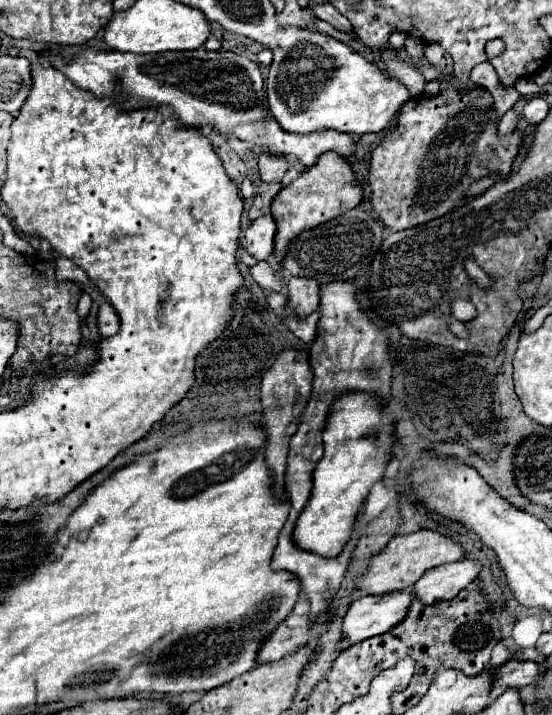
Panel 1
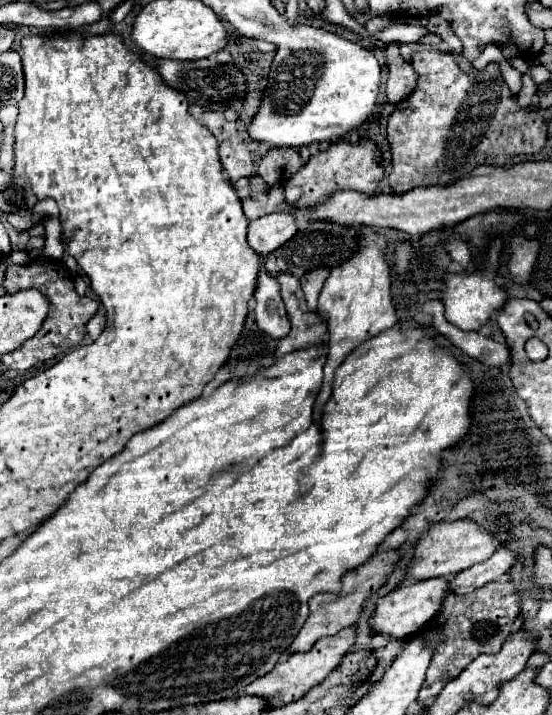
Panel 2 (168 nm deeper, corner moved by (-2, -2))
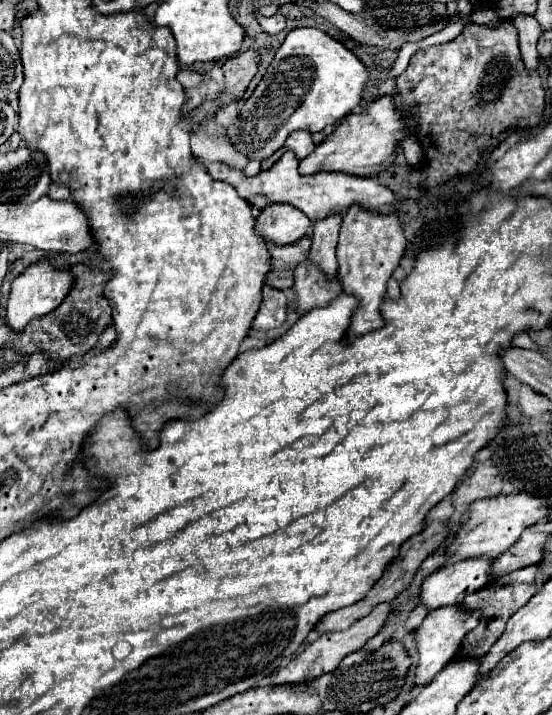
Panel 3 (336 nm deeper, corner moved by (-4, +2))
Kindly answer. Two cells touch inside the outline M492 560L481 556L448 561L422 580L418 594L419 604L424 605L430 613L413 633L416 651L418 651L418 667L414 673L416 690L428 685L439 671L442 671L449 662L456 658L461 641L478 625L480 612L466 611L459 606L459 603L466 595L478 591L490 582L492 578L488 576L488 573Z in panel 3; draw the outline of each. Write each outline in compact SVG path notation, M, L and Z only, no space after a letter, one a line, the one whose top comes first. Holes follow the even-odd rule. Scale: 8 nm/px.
M486 556L470 559L459 559L448 561L439 567L434 573L422 580L419 588L420 605L424 605L429 611L435 611L441 607L459 605L466 595L478 591L484 587L492 578L488 576L492 560Z
M459 605L441 607L430 611L422 621L422 625L414 630L413 636L418 651L418 667L414 673L414 687L416 690L428 685L439 671L456 658L457 651L465 635L478 625L480 612L466 611Z

